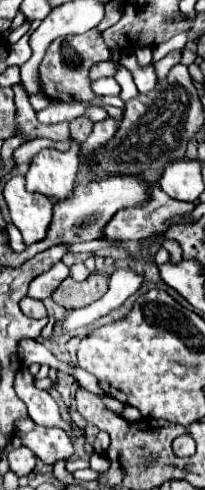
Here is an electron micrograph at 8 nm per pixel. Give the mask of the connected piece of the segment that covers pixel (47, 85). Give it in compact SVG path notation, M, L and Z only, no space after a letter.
M96 28L88 30L82 36L56 38L48 46L46 56L40 64L40 84L42 84L44 96L50 100L56 100L56 102L90 102L90 100L94 100L96 94L92 92L92 80L90 80L88 72L96 62L104 62L110 58L112 58L112 52L104 44L102 32L98 32Z

